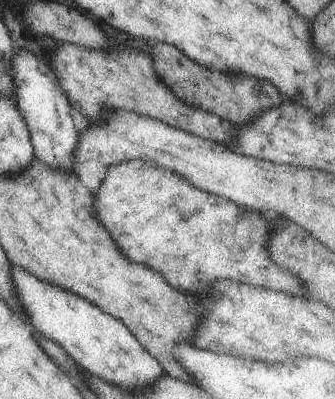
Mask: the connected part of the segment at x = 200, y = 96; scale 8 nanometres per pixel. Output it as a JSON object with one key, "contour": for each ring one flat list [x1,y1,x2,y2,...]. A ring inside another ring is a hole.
{"contour":[[165,43,149,45,153,71,164,85,188,106,198,107,232,124,246,124,255,114,274,108,283,101,283,95,269,81,245,74,226,74,210,70]]}

